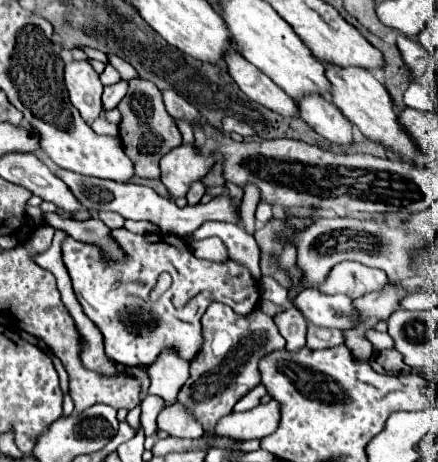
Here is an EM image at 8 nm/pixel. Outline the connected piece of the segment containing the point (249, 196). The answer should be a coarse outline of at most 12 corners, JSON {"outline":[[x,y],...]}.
{"outline":[[254,184],[244,186],[240,222],[248,234],[256,230],[260,190]]}

